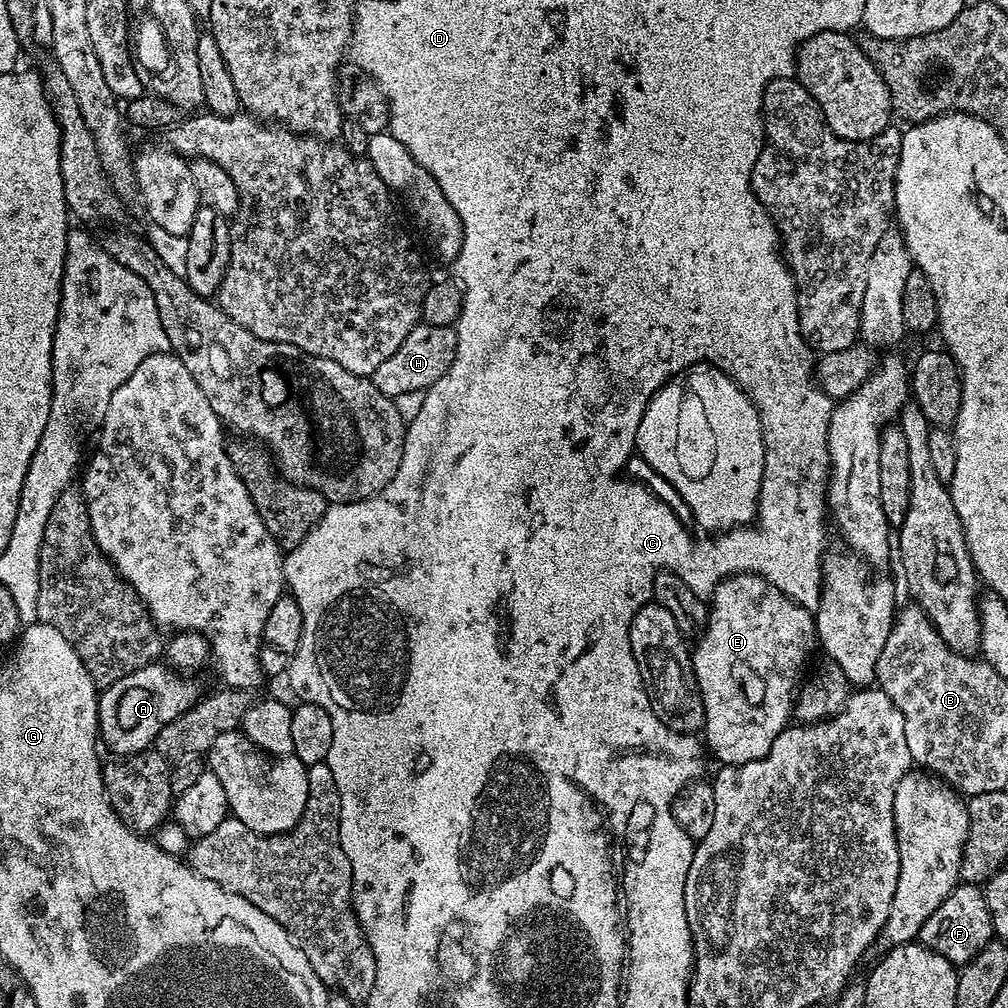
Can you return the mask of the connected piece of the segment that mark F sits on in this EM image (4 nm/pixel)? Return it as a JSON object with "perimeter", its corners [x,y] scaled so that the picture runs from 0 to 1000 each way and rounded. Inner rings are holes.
{"perimeter":[[[955,875],[948,878],[938,895],[935,895],[935,899],[931,899],[923,911],[919,911],[911,930],[912,936],[935,946],[935,950],[949,958],[961,956],[985,932],[984,912],[975,880]]]}

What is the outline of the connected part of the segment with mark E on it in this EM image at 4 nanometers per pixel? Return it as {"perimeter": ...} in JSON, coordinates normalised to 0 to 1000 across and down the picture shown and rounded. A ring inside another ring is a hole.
{"perimeter":[[[731,567],[727,570],[719,571],[712,582],[706,586],[702,604],[702,619],[697,627],[694,628],[689,639],[686,644],[685,650],[687,652],[688,673],[692,677],[692,685],[696,688],[696,700],[698,701],[696,734],[700,739],[701,745],[705,749],[707,746],[714,753],[713,757],[715,759],[739,758],[740,756],[748,756],[752,752],[756,752],[764,744],[764,740],[768,740],[768,732],[772,732],[772,728],[776,728],[787,713],[790,688],[796,678],[796,668],[799,666],[798,658],[801,657],[802,650],[806,647],[806,642],[809,644],[812,639],[809,610],[803,604],[796,603],[788,598],[783,591],[773,587],[768,580],[760,577],[754,571],[750,571],[746,567]]]}

